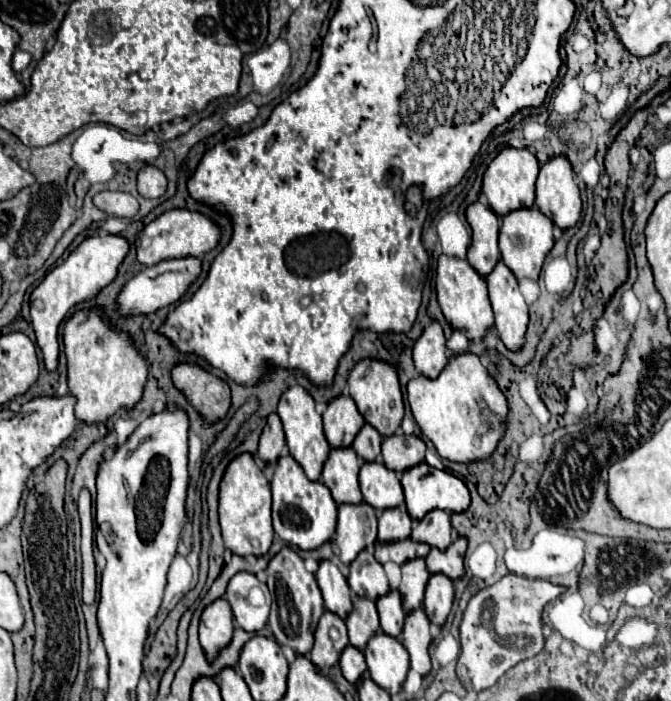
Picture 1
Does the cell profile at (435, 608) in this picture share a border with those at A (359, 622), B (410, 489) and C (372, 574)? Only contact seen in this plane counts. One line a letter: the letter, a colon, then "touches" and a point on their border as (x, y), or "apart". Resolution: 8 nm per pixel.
A: apart
B: apart
C: apart

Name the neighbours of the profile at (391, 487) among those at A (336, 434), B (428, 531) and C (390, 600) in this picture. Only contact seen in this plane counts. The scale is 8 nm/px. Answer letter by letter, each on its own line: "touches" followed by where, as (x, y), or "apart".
A: apart
B: apart
C: apart

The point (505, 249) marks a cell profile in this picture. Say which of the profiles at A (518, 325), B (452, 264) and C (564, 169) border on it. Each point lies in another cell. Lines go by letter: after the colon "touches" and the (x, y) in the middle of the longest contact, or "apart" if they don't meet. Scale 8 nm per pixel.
A: touches (509, 269)
B: apart
C: touches (544, 214)

